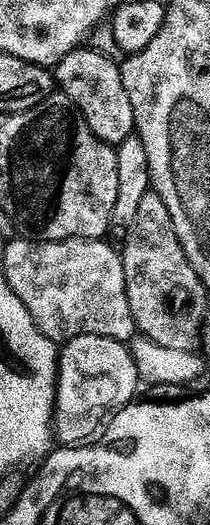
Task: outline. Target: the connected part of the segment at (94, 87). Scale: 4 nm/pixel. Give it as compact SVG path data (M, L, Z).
M77 49L72 51L64 59L60 60L54 68L54 78L59 90L64 90L63 98L71 103L79 111L80 116L90 125L92 132L109 145L125 143L135 132L136 118L134 117L134 105L130 105L130 97L126 97L126 85L122 85L122 73L120 63L117 60L107 59L100 51L84 51Z

